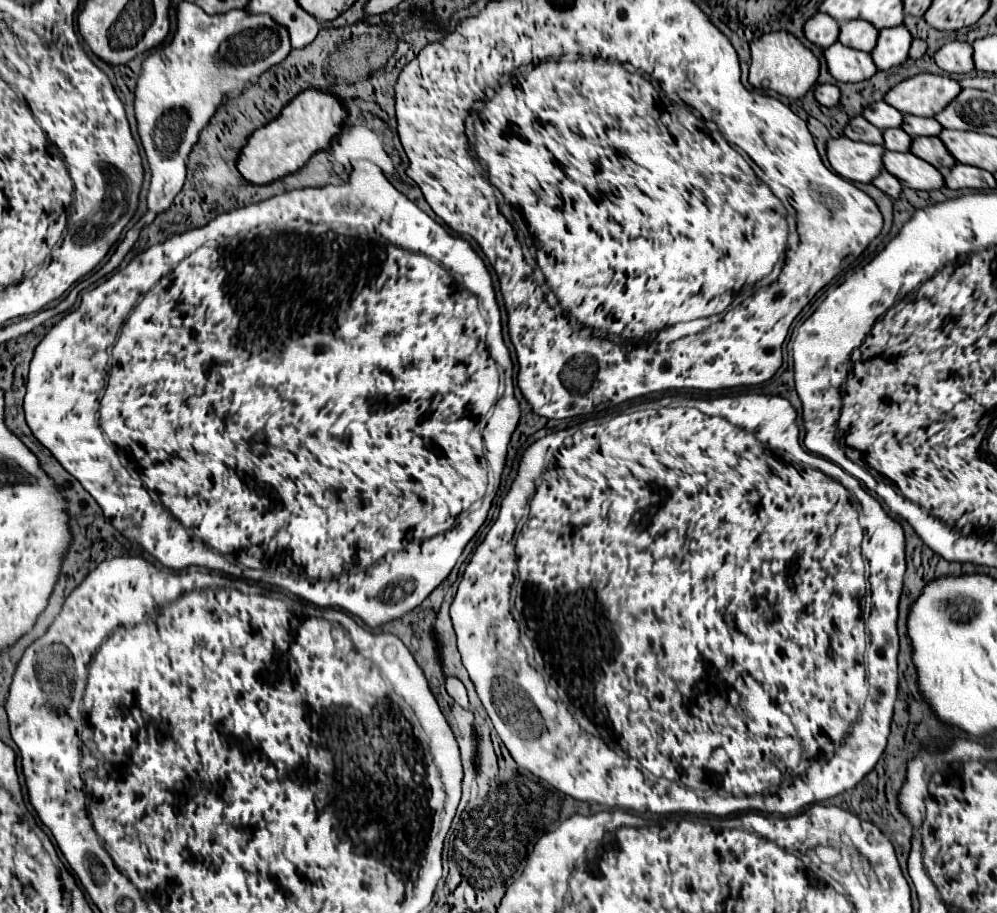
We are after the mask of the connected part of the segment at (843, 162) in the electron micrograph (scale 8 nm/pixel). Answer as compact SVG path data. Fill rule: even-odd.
M848 137L830 139L826 145L828 161L838 175L850 181L870 183L882 169L882 157L886 147L852 141Z

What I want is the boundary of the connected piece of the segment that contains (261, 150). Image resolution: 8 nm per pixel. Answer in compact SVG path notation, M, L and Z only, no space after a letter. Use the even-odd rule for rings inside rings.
M306 89L296 95L274 121L250 135L248 143L240 151L236 169L252 185L274 183L290 173L296 173L314 153L330 145L330 139L340 133L346 117L348 109L338 95L322 89Z

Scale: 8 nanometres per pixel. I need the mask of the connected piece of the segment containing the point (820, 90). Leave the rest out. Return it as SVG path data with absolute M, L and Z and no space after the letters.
M818 85L814 91L816 101L820 101L826 107L834 107L840 103L840 89L836 85Z

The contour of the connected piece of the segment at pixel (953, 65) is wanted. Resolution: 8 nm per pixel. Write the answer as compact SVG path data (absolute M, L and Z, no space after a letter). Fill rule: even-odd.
M952 41L952 43L946 43L934 55L934 59L936 59L938 67L948 73L970 73L970 71L974 71L972 55L974 55L974 51L972 51L970 43Z

